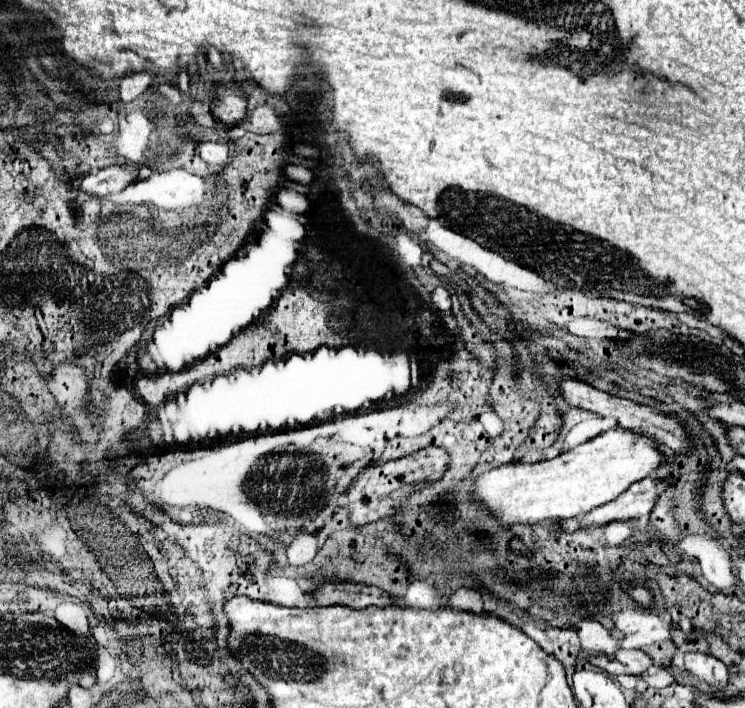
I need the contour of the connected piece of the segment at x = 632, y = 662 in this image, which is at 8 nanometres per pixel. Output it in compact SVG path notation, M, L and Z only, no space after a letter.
M619 650L613 656L591 658L591 662L615 676L621 676L621 674L639 676L647 672L649 666L653 666L653 660L643 650Z

